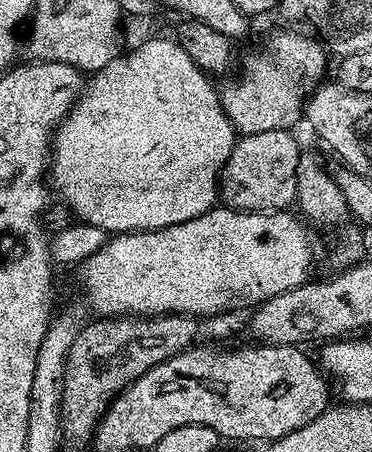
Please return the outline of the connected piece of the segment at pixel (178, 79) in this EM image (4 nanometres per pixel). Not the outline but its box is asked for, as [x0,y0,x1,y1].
[49,38,237,235]

